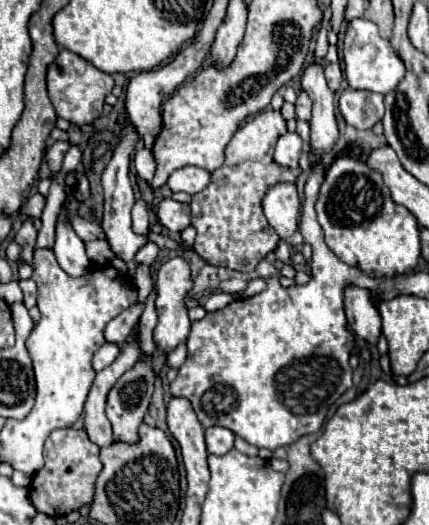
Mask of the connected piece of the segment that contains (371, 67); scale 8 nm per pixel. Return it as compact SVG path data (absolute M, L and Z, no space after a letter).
M354 18L352 22L348 22L342 56L344 56L346 80L348 80L350 88L354 88L354 90L370 90L370 92L378 92L378 94L388 94L404 78L402 60L398 58L398 54L390 46L390 42L380 38L378 26L374 26L374 22L366 20L366 18Z

